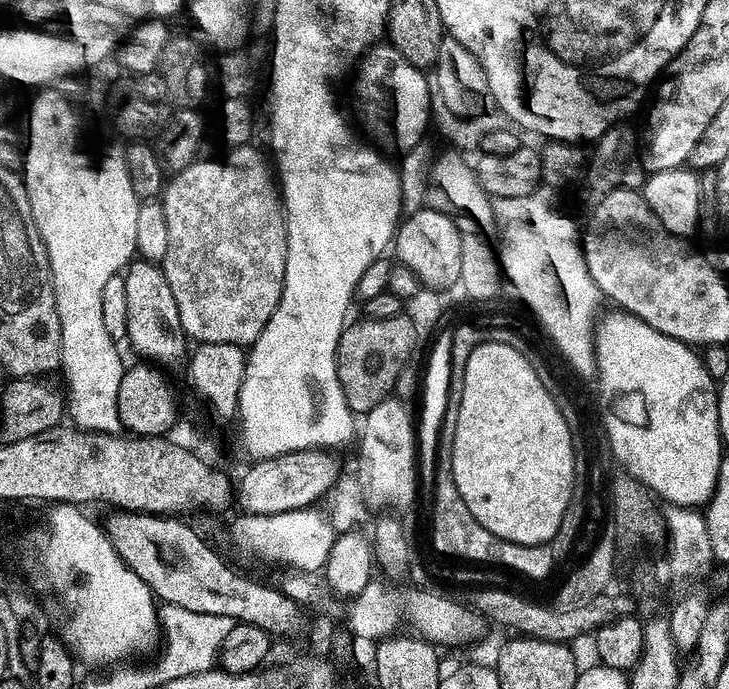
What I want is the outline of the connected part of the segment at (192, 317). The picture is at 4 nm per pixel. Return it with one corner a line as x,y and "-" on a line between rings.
256,146
234,148
227,155
225,160
201,159
167,181
162,203
170,225
170,250
162,276
174,294
174,302
178,302
185,336
200,344
233,344
247,349
264,333
282,302
288,217
273,165
264,161

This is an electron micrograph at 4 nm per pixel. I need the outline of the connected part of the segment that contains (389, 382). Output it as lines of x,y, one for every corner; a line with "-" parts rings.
405,314
386,321
365,318
358,320
357,324
349,323
342,334
340,348
336,351
336,373
340,379
342,390
346,394
346,402
350,406
350,410
357,417
364,418
378,406
382,406
382,402
386,402
395,393
399,375
402,374
406,364
417,355
415,353
416,345
421,343
421,339
414,322

